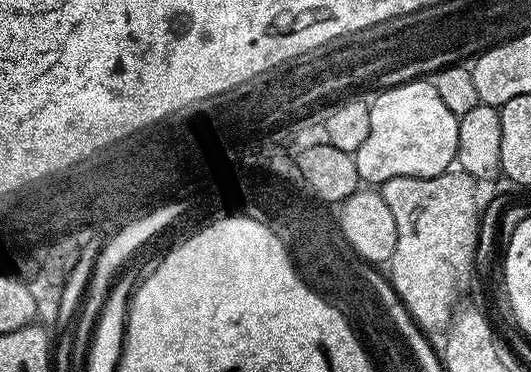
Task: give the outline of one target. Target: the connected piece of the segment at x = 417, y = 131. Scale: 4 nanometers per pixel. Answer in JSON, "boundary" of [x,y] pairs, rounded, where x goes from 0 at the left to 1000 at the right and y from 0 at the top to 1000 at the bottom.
{"boundary":[[[793,207],[772,212],[768,223],[750,226],[714,247],[710,266],[697,277],[697,325],[689,379],[667,411],[680,484],[693,497],[725,492],[734,476],[825,476],[859,438],[863,395],[863,312],[840,293],[825,261],[819,220]]]}

